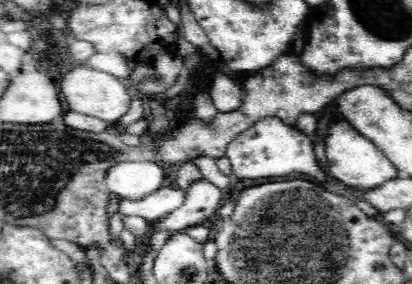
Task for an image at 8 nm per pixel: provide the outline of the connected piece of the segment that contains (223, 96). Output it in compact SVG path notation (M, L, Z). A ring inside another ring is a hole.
M218 62L214 64L216 70L214 80L210 82L210 96L214 106L220 112L230 112L240 108L243 103L242 87L236 85L228 75L219 70Z

